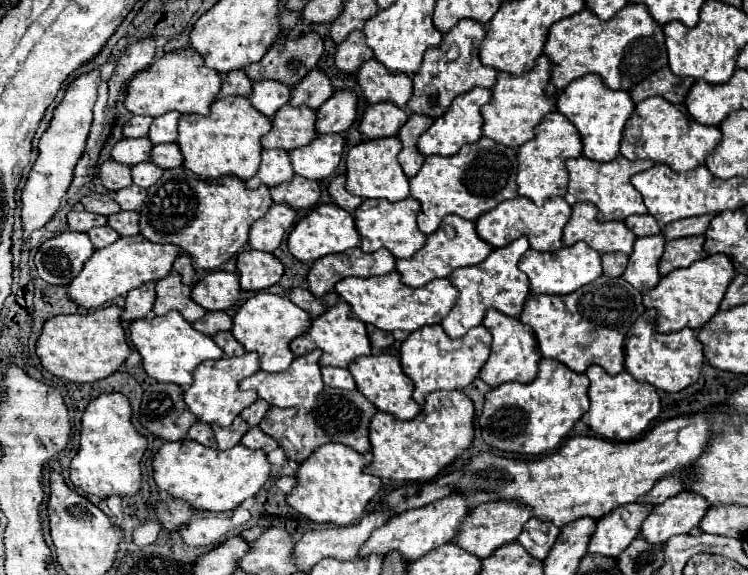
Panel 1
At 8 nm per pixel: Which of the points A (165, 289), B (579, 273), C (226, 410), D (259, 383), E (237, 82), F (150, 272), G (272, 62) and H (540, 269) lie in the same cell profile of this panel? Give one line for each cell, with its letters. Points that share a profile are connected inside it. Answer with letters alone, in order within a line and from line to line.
A
B H
C
D
E
F
G

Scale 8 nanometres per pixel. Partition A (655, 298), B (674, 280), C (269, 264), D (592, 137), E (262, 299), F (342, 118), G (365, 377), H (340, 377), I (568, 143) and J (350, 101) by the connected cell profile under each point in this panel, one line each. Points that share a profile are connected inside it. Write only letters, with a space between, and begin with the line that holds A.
A B
C
D
E
F J
G
H
I

